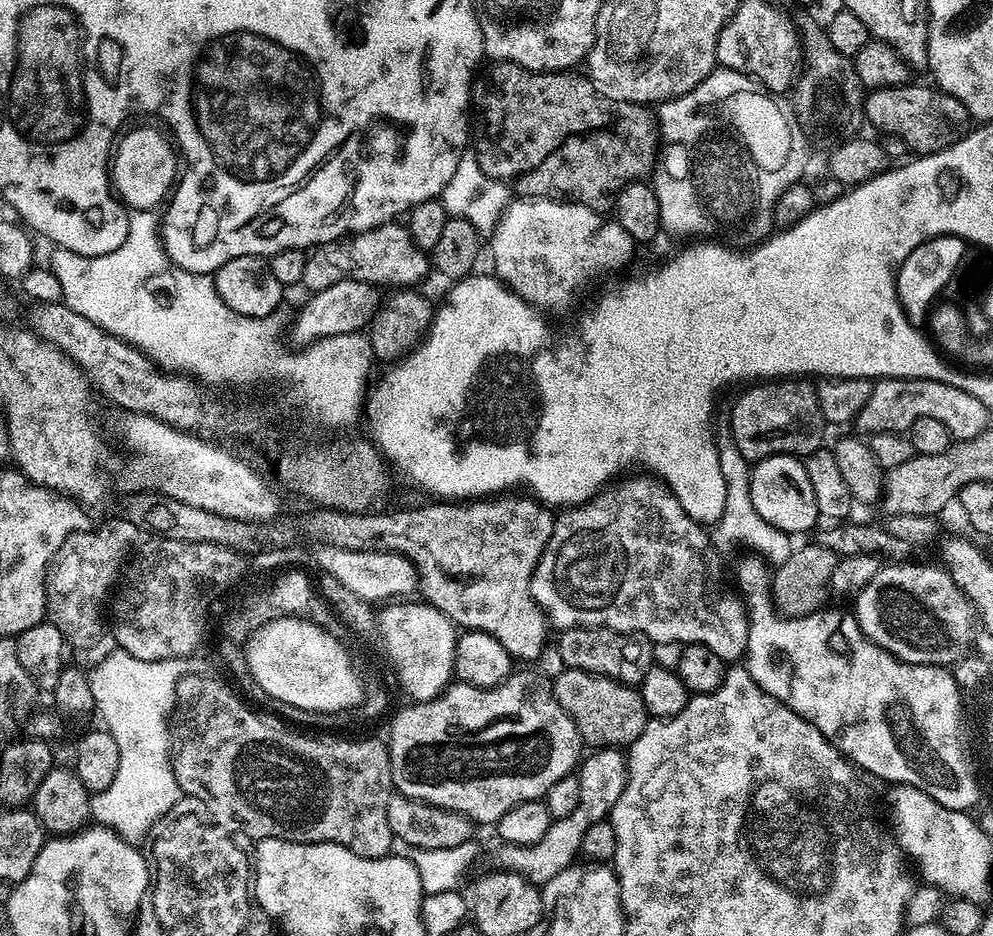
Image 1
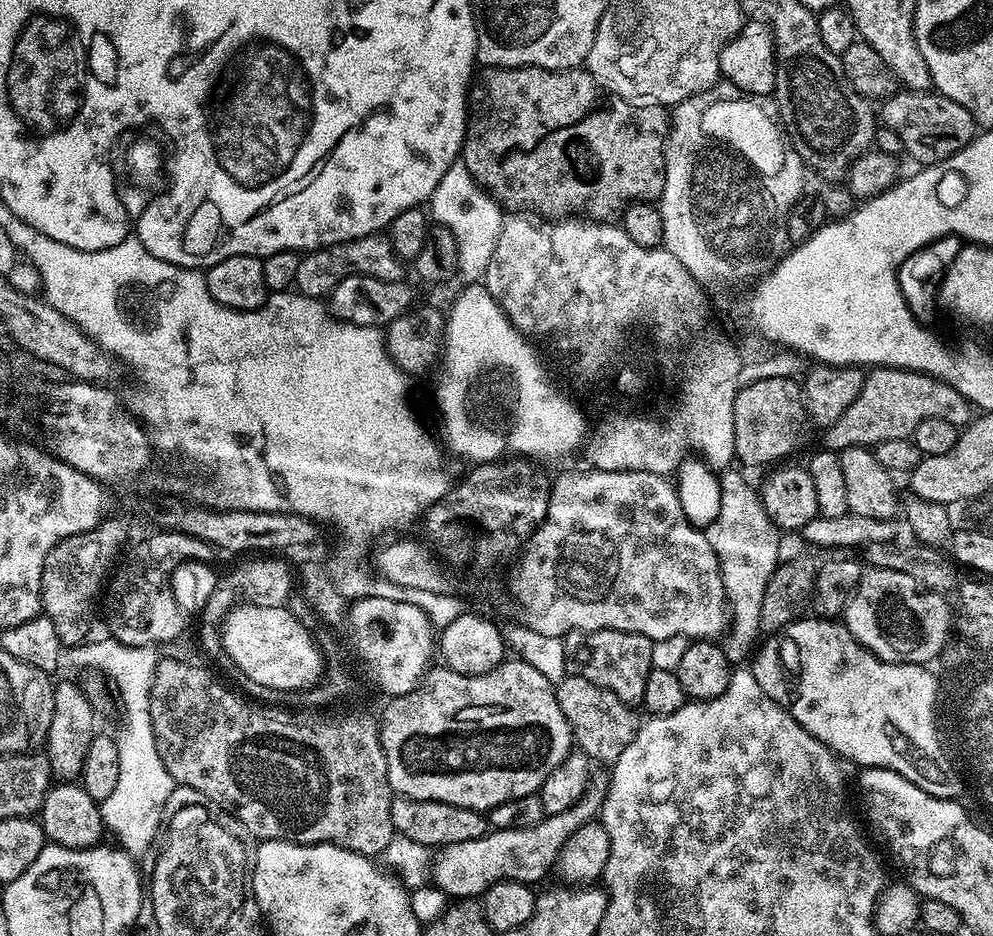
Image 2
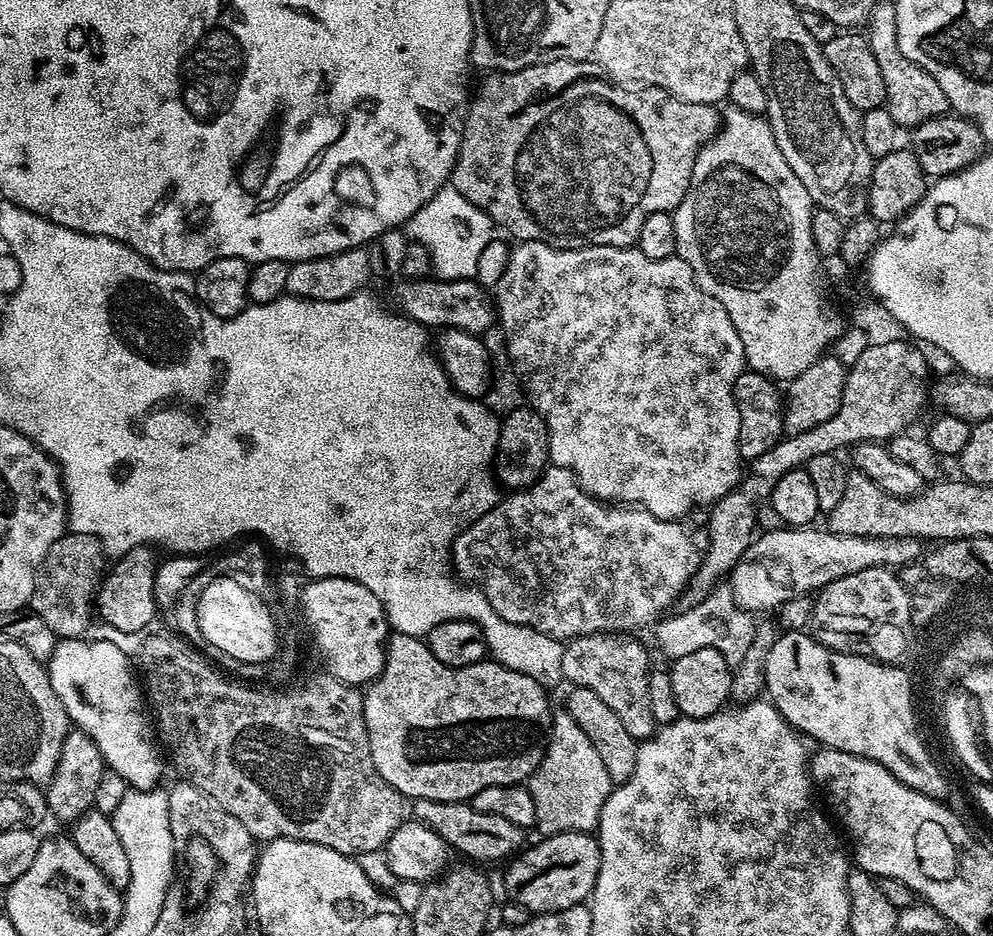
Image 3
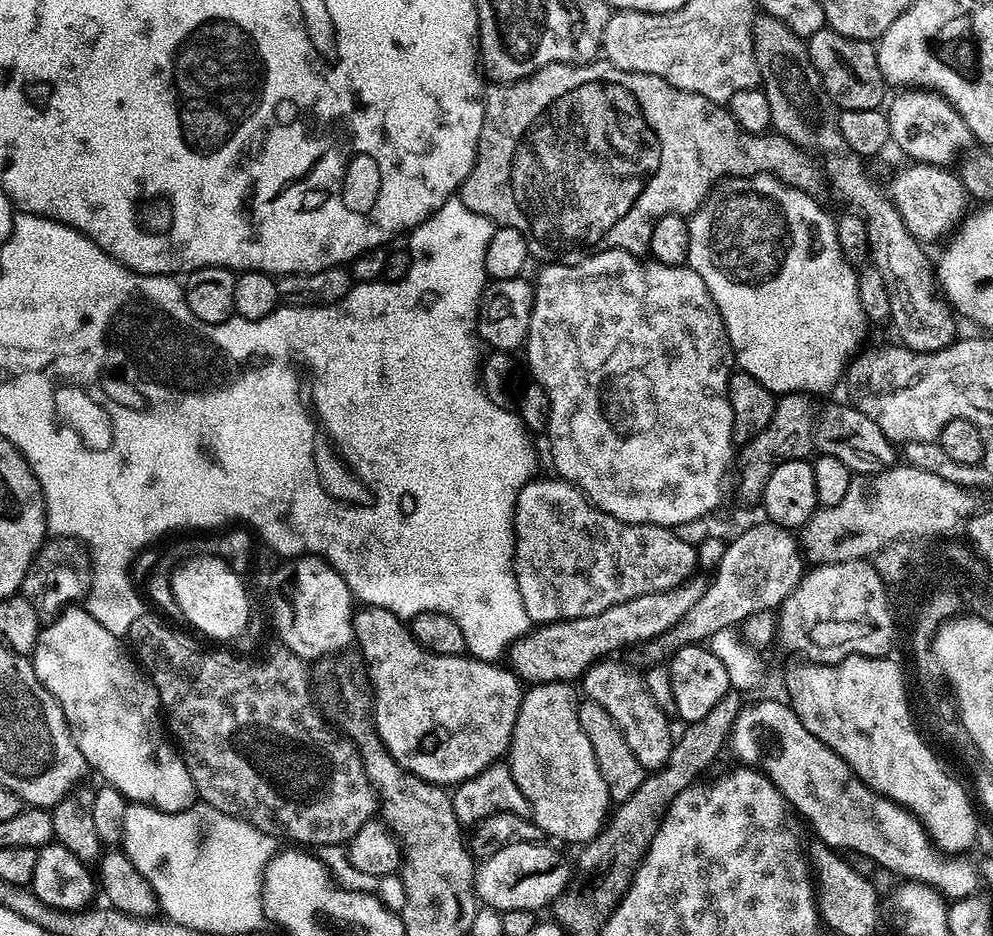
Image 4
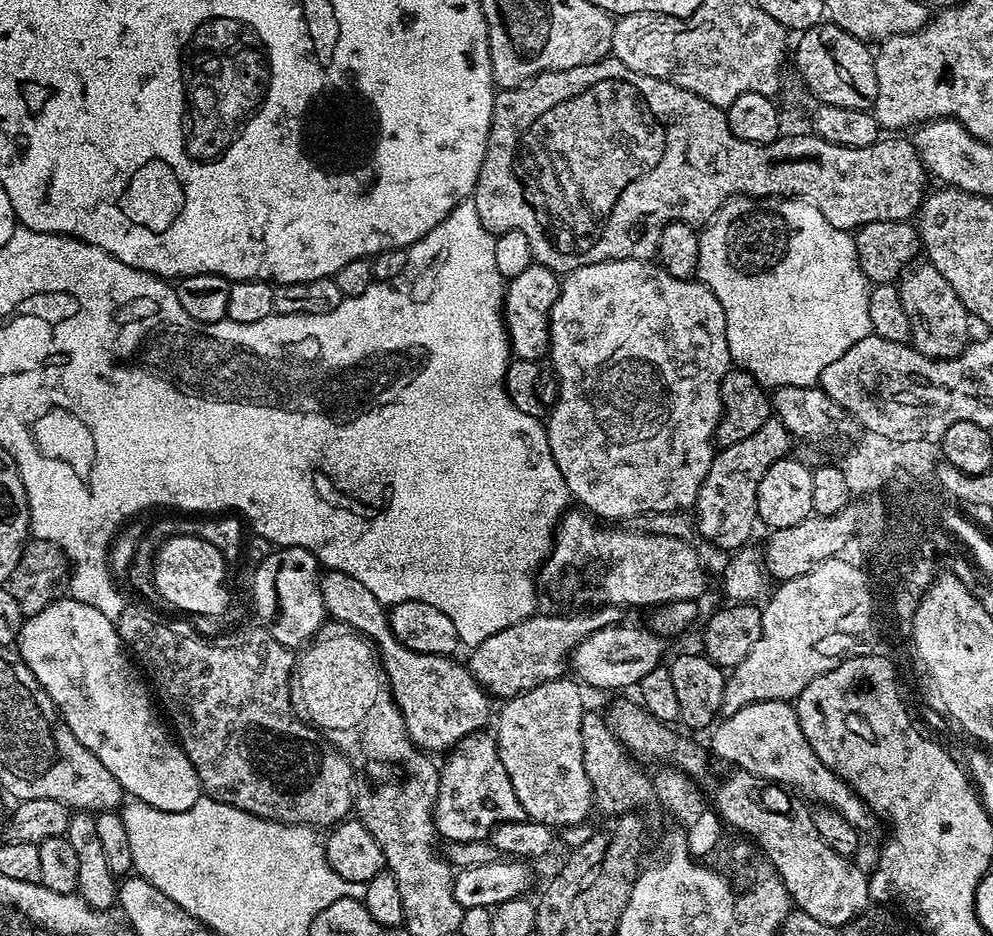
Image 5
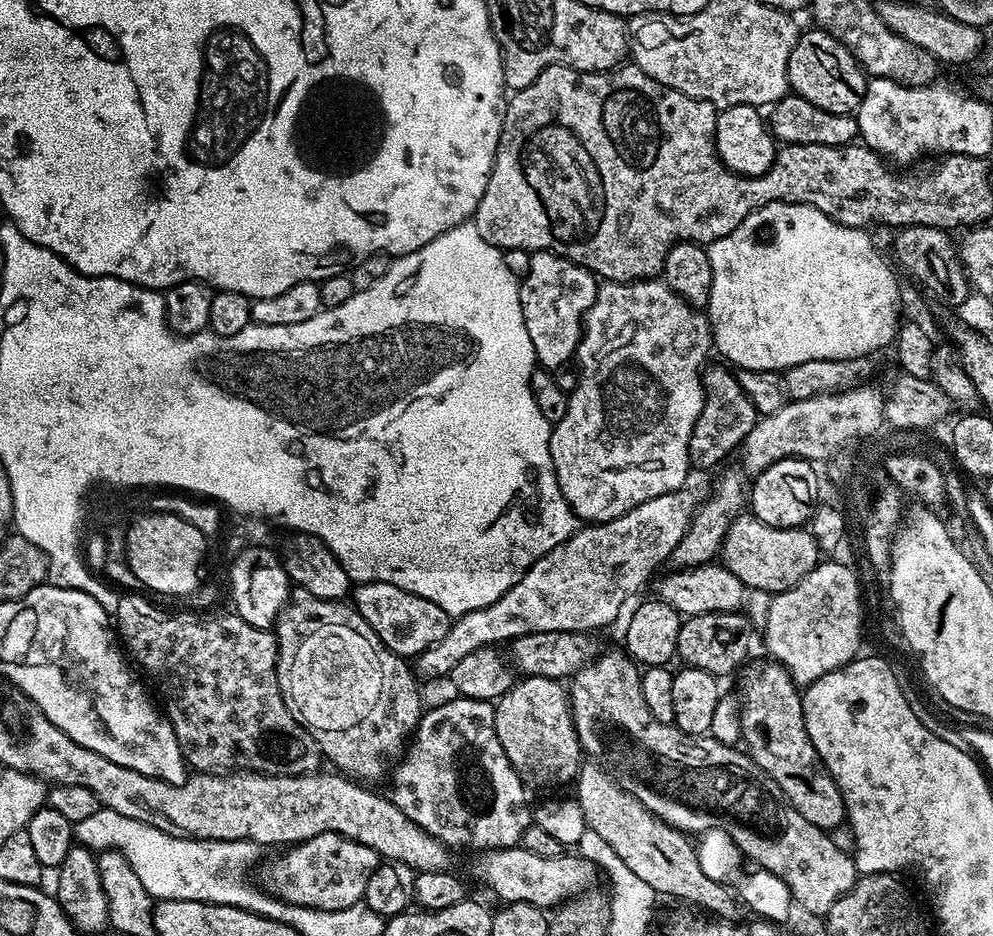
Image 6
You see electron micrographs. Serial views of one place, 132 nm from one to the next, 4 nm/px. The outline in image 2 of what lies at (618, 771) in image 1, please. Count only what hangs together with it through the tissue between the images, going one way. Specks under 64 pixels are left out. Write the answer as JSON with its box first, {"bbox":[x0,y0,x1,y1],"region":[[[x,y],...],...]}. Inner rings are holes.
{"bbox":[430,775,608,898],"region":[[[593,775],[588,788],[580,800],[568,809],[552,815],[545,815],[538,826],[526,826],[518,830],[492,830],[488,835],[471,840],[447,844],[439,849],[430,860],[430,880],[450,898],[480,898],[490,886],[503,880],[522,882],[529,886],[536,883],[553,869],[562,846],[582,826],[593,823],[599,817],[600,807],[608,793],[608,781],[602,775]]]}

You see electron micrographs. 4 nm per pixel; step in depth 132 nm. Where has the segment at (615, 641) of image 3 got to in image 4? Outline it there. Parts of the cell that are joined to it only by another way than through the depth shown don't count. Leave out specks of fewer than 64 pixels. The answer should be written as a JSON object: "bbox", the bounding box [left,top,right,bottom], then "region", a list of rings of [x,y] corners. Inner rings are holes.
{"bbox":[583,658,674,770],"region":[[[605,658],[590,665],[583,674],[583,695],[589,700],[598,702],[610,718],[622,730],[622,738],[626,738],[630,750],[634,750],[634,758],[642,762],[645,770],[655,770],[668,763],[670,750],[674,743],[674,731],[670,725],[670,717],[650,698],[644,685],[641,669],[631,668],[623,664],[620,658]]]}

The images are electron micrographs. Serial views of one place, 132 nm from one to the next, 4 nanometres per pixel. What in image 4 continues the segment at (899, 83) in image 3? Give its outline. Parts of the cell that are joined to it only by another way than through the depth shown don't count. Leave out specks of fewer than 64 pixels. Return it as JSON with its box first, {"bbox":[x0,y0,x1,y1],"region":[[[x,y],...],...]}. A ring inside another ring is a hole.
{"bbox":[886,86,974,166],"region":[[[915,86],[897,92],[900,93],[893,100],[891,97],[886,104],[891,143],[897,144],[908,155],[909,161],[948,166],[951,165],[952,152],[959,153],[973,143],[974,137],[966,122],[940,93]]]}

